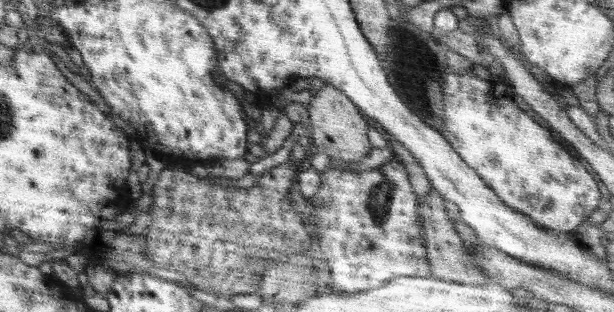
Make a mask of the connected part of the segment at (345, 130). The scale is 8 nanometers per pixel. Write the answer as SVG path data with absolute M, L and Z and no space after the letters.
M325 84L311 97L307 112L311 120L311 141L317 152L329 154L332 164L351 164L353 167L357 162L363 160L372 149L367 136L369 130L368 119L360 112L357 105L353 104L346 95L333 85Z

